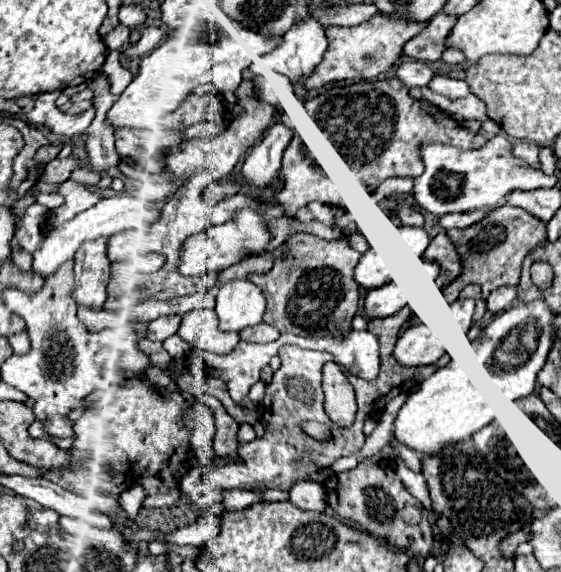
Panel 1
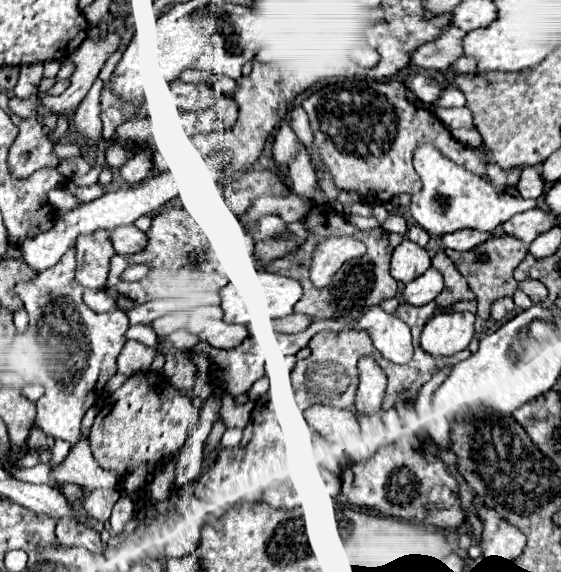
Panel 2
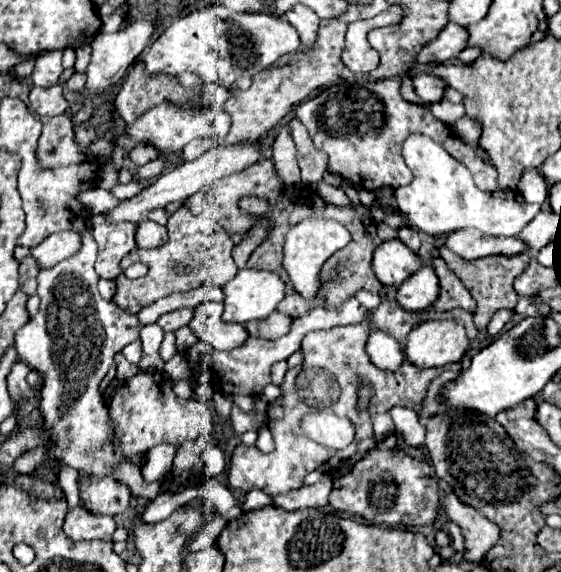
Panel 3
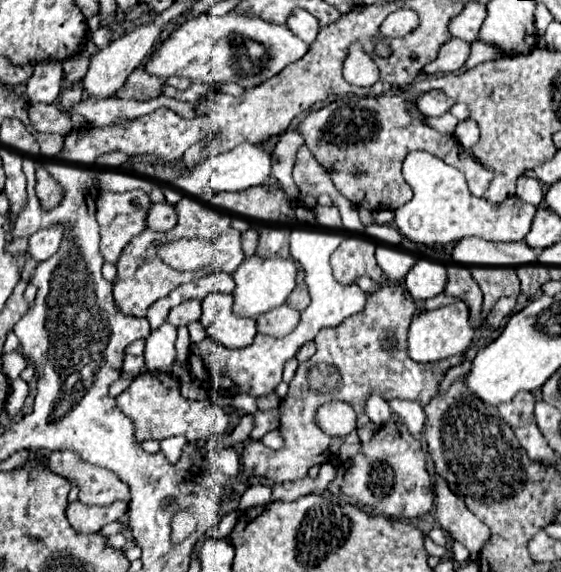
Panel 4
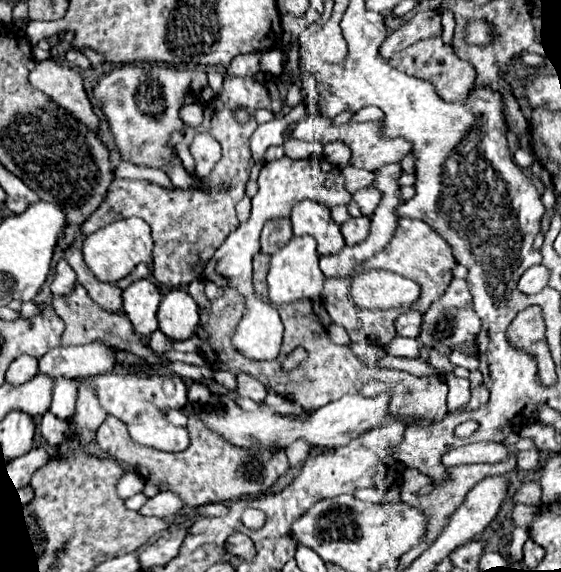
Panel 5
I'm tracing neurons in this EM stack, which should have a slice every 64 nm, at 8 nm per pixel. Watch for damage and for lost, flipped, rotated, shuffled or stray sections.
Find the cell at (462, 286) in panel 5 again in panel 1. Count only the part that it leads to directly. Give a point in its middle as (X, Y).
(91, 271)

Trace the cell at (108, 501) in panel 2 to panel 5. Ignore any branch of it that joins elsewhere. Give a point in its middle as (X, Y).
(426, 58)

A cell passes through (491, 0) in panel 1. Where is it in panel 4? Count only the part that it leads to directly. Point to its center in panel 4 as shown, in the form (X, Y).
(509, 28)

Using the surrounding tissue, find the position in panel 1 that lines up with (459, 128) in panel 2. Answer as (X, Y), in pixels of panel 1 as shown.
(462, 111)

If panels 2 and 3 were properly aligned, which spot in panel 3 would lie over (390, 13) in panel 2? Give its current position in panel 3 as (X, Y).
(388, 13)

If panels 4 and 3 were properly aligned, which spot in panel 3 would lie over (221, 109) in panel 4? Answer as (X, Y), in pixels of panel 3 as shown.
(225, 99)

